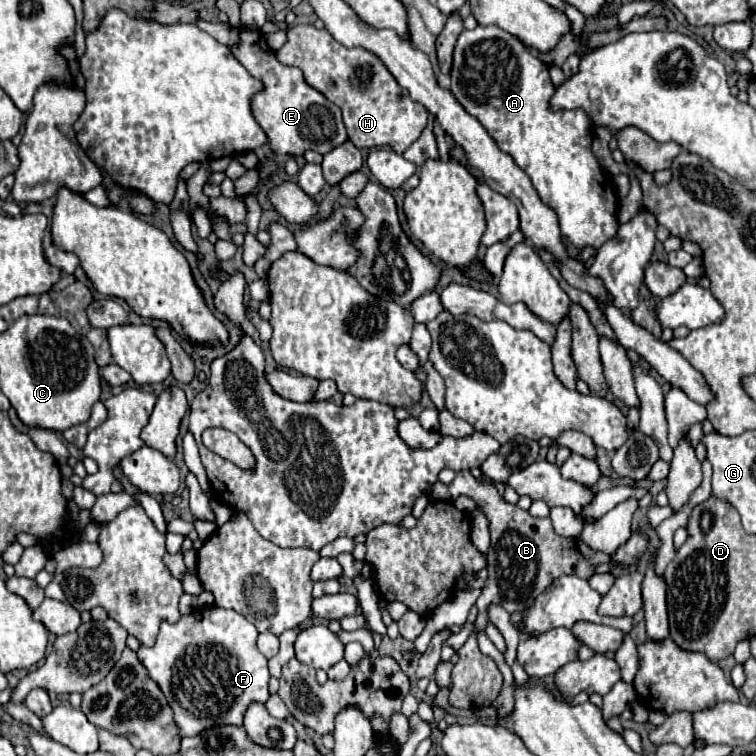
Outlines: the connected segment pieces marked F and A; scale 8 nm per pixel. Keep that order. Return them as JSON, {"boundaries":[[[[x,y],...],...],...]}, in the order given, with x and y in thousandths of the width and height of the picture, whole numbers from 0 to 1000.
{"boundaries":[[[[271,803],[271,806],[261,806],[250,813],[239,813],[239,819],[234,824],[221,824],[216,821],[213,824],[213,835],[210,835],[210,843],[205,848],[202,856],[184,856],[181,866],[184,866],[184,874],[194,882],[200,898],[213,909],[216,919],[221,922],[224,927],[224,935],[229,938],[229,946],[231,946],[231,956],[237,962],[237,972],[239,975],[253,975],[253,972],[263,972],[263,967],[271,967],[271,964],[279,964],[284,959],[321,959],[321,946],[327,940],[327,935],[332,930],[351,930],[356,925],[356,888],[353,888],[353,872],[343,864],[340,853],[340,832],[335,824],[329,824],[327,819],[321,819],[321,813],[316,813],[313,808],[306,808],[306,806],[292,806],[292,803]]],[[[631,33],[626,41],[612,41],[607,46],[599,73],[597,123],[620,152],[639,163],[660,197],[671,200],[684,221],[700,231],[716,266],[737,282],[742,311],[750,313],[766,332],[774,327],[792,329],[798,321],[808,319],[821,300],[816,292],[816,258],[811,253],[808,234],[795,224],[790,208],[784,205],[782,157],[771,144],[729,147],[726,128],[731,120],[734,115],[726,104],[724,86],[705,75],[681,46],[660,38],[657,33]]]]}

